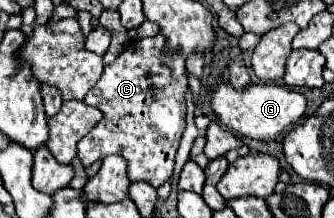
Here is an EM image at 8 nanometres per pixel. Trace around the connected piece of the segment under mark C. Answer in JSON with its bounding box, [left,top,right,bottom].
[79,37,189,187]

